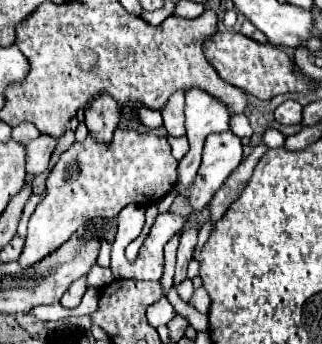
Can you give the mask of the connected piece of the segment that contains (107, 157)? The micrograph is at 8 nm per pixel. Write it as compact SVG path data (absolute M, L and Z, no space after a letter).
M117 127L109 143L97 143L93 135L87 135L85 141L75 141L51 169L45 197L29 219L25 249L19 263L29 267L41 261L91 219L113 219L127 205L149 207L163 199L175 183L177 159L171 155L165 135Z

